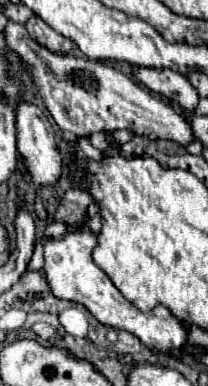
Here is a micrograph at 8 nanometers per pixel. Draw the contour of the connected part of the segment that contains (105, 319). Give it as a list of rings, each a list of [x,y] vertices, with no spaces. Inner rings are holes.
[[[68,232],[62,238],[48,238],[44,242],[44,274],[46,282],[56,298],[72,300],[90,310],[90,314],[104,326],[112,326],[116,330],[126,330],[140,338],[150,352],[156,354],[172,354],[182,356],[188,346],[188,330],[186,326],[172,316],[168,308],[154,308],[150,312],[138,310],[130,300],[122,296],[122,292],[112,284],[112,280],[92,262],[92,248],[96,244],[96,236],[90,232]]]

